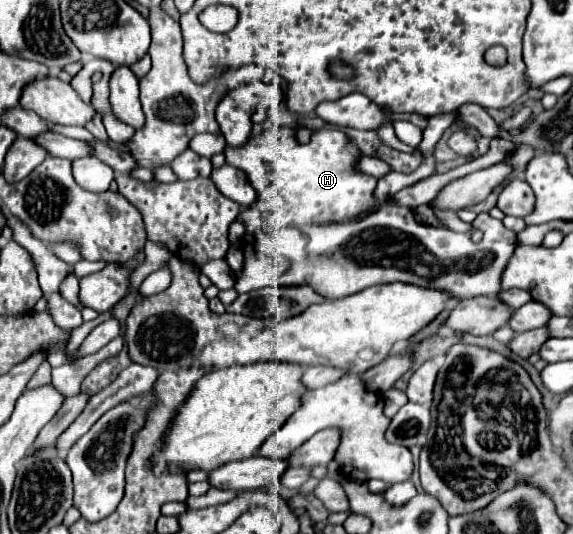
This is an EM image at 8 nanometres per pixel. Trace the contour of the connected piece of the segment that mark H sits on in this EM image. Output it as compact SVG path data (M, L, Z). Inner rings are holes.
M277 126L250 137L243 146L225 147L223 152L226 162L243 171L257 192L257 201L237 218L249 229L245 238L255 238L243 248L245 268L235 282L235 290L239 294L253 292L265 286L307 284L325 298L345 298L369 286L389 282L407 282L425 288L449 290L459 300L471 296L497 296L501 292L501 274L519 244L517 234L507 230L501 220L495 220L489 214L479 214L471 222L471 226L483 232L483 240L475 244L469 234L459 234L447 228L433 228L417 222L411 208L395 204L385 206L385 200L375 198L377 180L373 176L353 170L353 164L357 162L361 152L353 144L353 140L341 130L317 130L311 136L309 144L299 144L293 128ZM367 210L371 212L365 218L357 218L361 212ZM279 256L287 256L293 262L291 270L285 276L279 276L275 272L273 262Z

